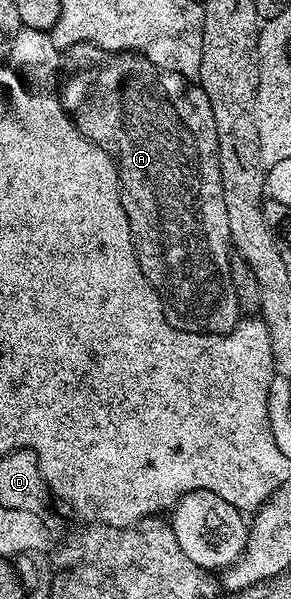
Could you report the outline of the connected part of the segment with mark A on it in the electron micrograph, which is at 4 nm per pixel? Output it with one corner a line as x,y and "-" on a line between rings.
76,43
64,48
59,59
59,94
61,103
74,125
83,137
90,139
103,153
113,158
117,167
117,182
121,193
123,213
127,213
127,221
131,225
133,248
139,261
139,269
151,287
157,290
161,298
161,306
165,309
165,321
175,330
182,333
188,331
208,331
210,333
228,333
236,327
242,318
241,306
237,304
235,289
231,285
231,265
229,257
231,244
227,229
227,205
223,205
223,185
219,173
219,157
217,156
217,130
215,117
211,113
211,101
207,101
207,93
196,82
174,71
163,71
151,61
142,59
140,55
131,51
108,51
94,43

